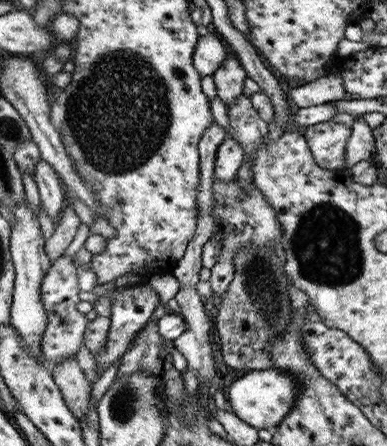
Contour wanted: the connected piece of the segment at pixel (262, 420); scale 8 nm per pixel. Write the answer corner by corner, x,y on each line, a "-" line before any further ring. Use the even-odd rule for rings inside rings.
277,369
248,371
232,382
228,389
227,410
252,428
273,430
289,414
296,402
300,383
288,375
288,372

